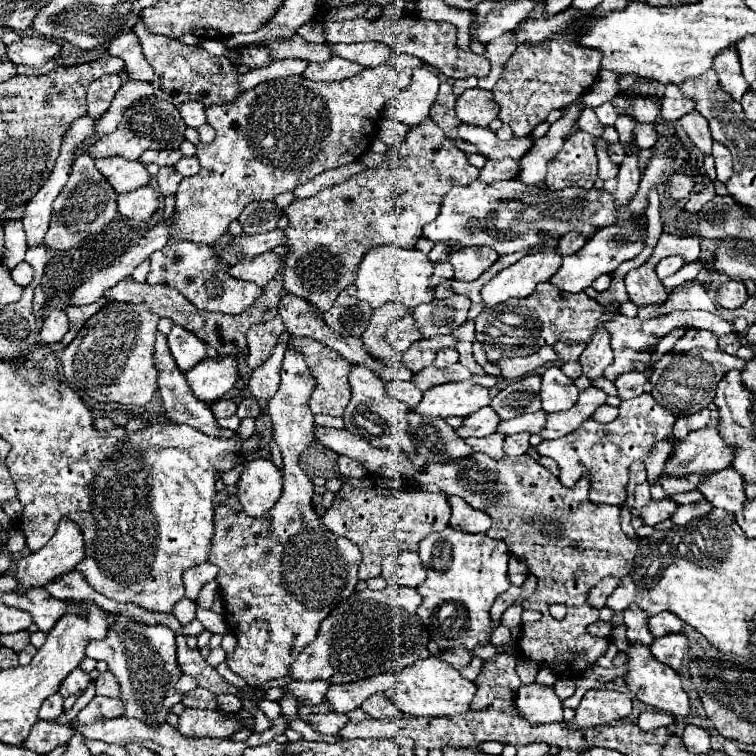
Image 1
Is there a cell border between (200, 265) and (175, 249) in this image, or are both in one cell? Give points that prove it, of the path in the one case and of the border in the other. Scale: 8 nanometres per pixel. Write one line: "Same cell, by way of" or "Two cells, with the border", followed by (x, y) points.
Same cell, by way of (189, 251)

